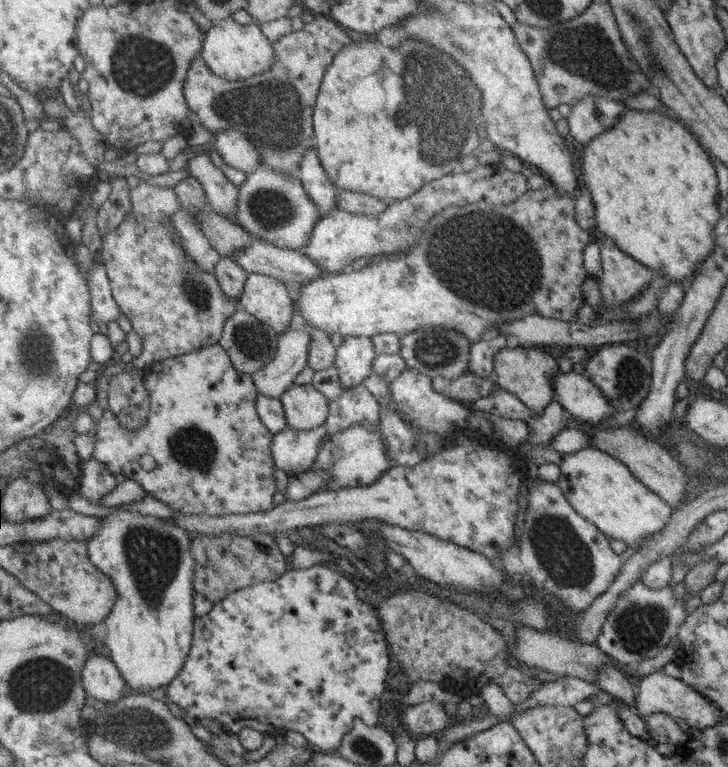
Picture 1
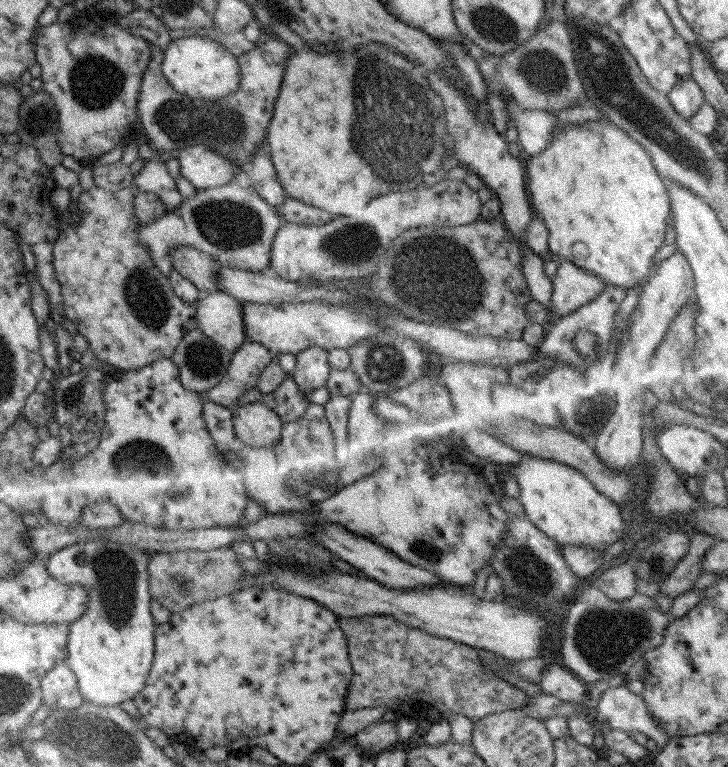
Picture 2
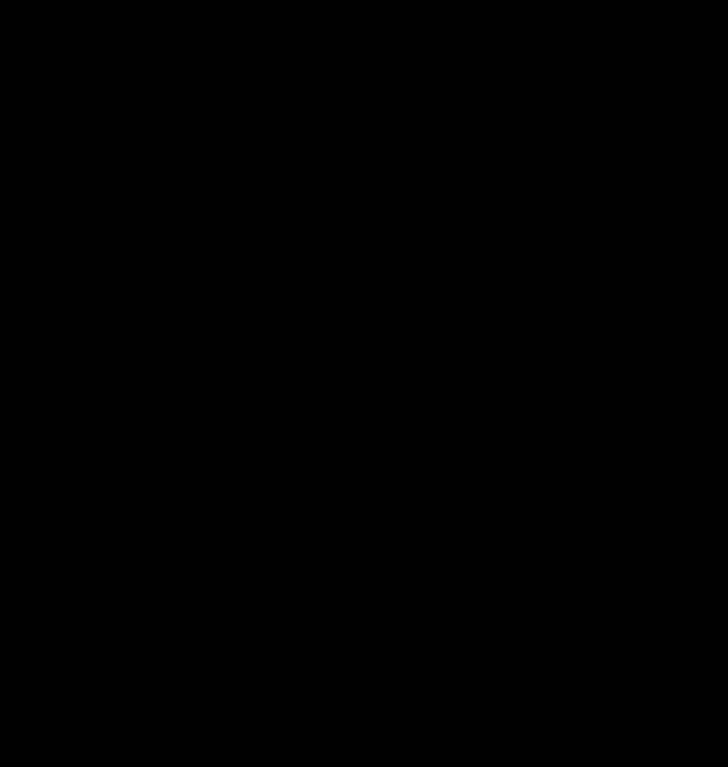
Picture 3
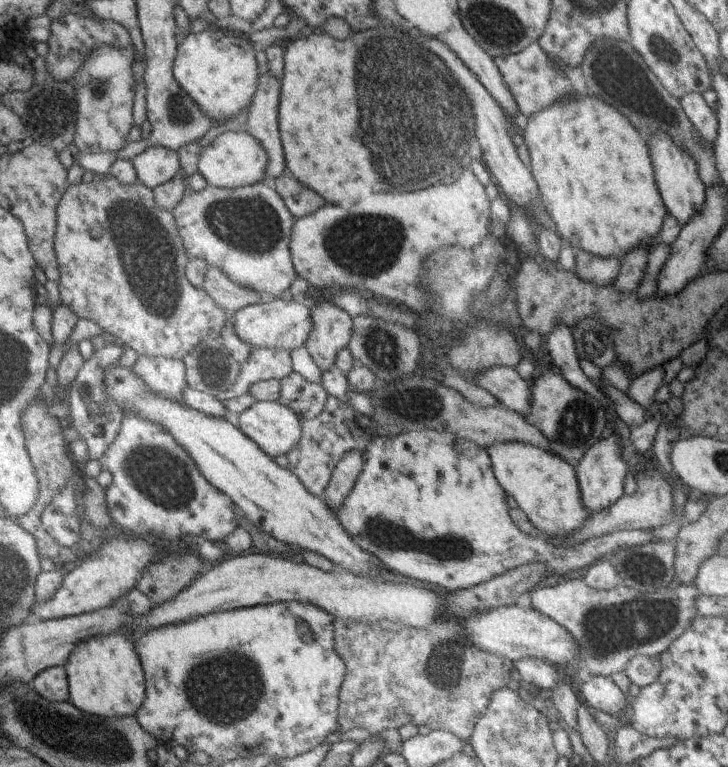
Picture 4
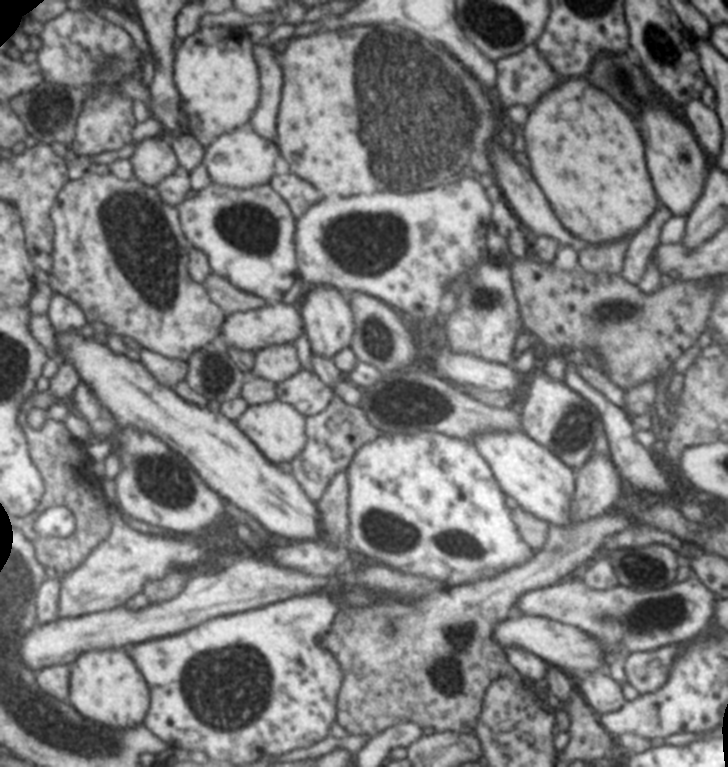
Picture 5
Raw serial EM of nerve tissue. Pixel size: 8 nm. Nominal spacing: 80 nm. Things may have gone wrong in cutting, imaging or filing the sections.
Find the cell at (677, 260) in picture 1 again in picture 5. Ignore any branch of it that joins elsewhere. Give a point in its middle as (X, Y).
(587, 155)

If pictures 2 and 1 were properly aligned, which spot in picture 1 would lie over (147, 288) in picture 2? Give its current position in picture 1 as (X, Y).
(195, 274)

